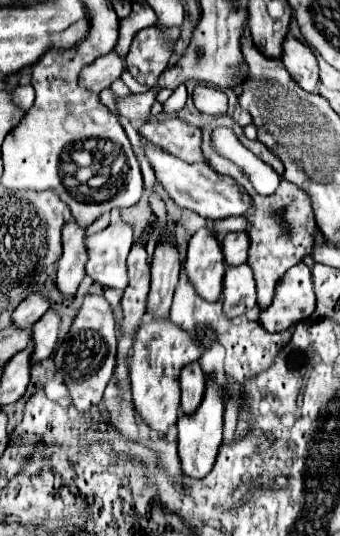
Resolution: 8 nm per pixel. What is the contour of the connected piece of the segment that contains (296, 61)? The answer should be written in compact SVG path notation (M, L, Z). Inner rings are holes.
M288 35L286 41L284 41L282 61L284 61L288 73L292 75L292 79L304 91L310 91L312 93L316 89L318 61L316 61L316 55L312 53L312 49L308 45L304 45L298 39L294 39L292 35Z

